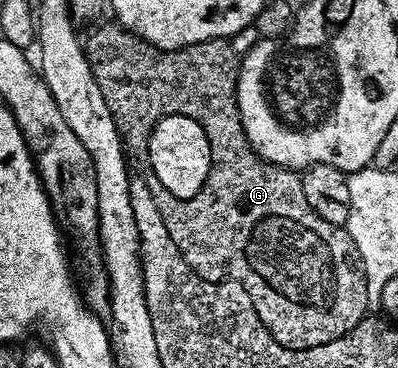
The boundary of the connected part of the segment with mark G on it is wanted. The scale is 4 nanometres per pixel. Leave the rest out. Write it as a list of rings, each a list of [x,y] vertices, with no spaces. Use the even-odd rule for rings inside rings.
[[[103,22],[94,40],[88,43],[86,60],[90,63],[92,77],[96,77],[96,85],[100,85],[100,93],[104,93],[104,101],[108,101],[118,130],[124,136],[125,146],[131,152],[145,152],[155,125],[166,115],[194,118],[211,142],[211,171],[206,184],[194,197],[178,199],[157,181],[150,183],[150,191],[168,225],[168,233],[172,233],[186,264],[201,279],[239,283],[252,297],[256,313],[270,330],[270,335],[291,351],[306,351],[347,335],[358,322],[367,318],[370,307],[358,251],[345,226],[324,221],[324,217],[308,205],[302,177],[297,170],[267,163],[254,152],[238,108],[240,56],[233,51],[231,40],[209,39],[165,51],[117,22],[109,22]]]

